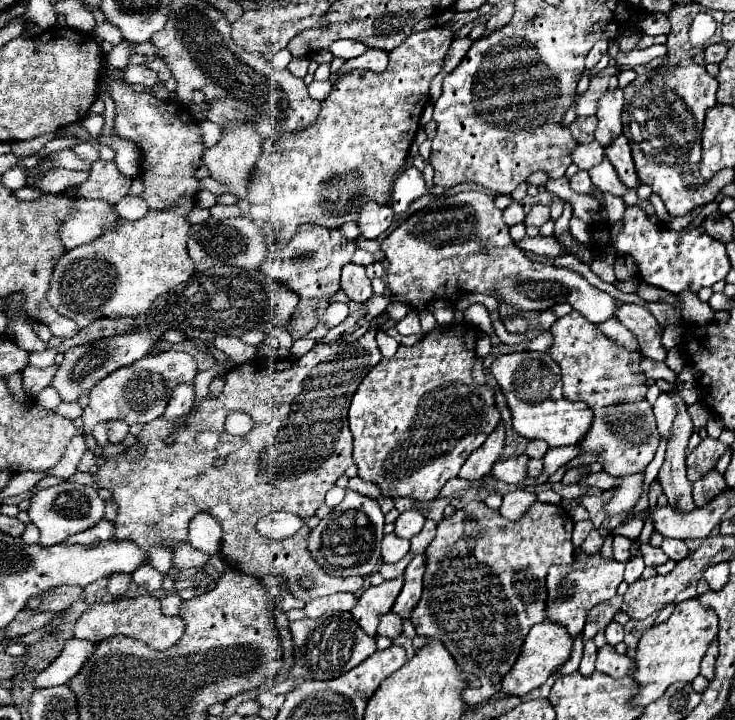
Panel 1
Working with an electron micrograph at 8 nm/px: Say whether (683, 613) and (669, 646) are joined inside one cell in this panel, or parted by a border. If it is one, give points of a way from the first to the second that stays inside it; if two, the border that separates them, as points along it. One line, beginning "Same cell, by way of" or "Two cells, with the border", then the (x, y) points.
Same cell, by way of (674, 631)

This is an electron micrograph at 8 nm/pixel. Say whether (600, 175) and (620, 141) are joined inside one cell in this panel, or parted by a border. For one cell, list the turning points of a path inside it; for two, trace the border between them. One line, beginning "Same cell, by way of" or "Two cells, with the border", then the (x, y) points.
Two cells, with the border (605, 158), (612, 163), (620, 181), (627, 188)

